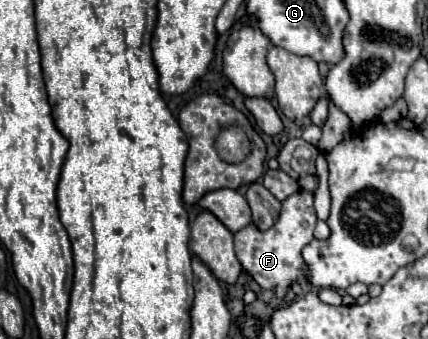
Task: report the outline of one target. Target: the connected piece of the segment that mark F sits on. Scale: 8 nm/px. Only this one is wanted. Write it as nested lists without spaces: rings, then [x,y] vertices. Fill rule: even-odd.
[[[300,189],[292,193],[280,209],[280,217],[276,223],[260,231],[254,223],[248,227],[240,229],[234,233],[234,243],[236,243],[236,257],[244,271],[262,287],[262,289],[272,289],[278,297],[284,297],[290,289],[292,283],[298,279],[308,279],[310,271],[308,265],[302,257],[302,249],[314,239],[314,227],[316,227],[316,209],[314,209],[314,193]]]

